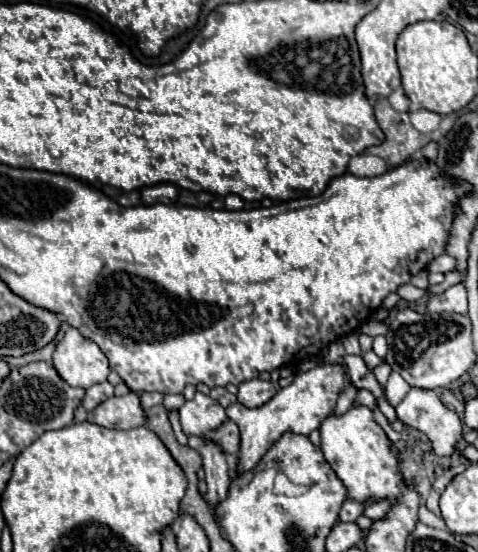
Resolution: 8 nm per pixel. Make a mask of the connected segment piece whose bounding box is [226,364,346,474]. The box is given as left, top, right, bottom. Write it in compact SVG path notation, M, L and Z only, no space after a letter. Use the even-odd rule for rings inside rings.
M322 364L308 372L302 372L296 376L296 380L278 390L276 396L266 402L260 408L246 408L242 404L232 404L226 408L226 414L230 420L234 420L240 428L240 450L238 450L238 462L236 462L236 474L250 472L260 458L268 452L268 448L284 434L294 432L308 436L312 430L318 430L322 420L334 410L338 392L344 388L346 382L346 368L340 364Z

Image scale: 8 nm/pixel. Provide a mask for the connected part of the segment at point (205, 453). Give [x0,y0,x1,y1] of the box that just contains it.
[188,436,232,510]

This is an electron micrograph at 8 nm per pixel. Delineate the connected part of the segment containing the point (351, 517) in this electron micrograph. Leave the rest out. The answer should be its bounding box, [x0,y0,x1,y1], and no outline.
[340,498,372,522]

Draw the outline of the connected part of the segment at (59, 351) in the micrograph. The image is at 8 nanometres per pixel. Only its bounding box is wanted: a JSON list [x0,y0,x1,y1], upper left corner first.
[52,328,110,388]

